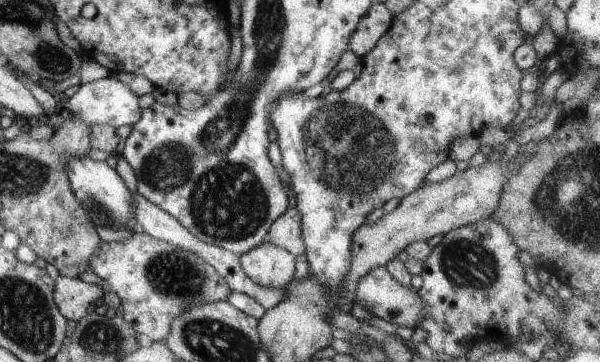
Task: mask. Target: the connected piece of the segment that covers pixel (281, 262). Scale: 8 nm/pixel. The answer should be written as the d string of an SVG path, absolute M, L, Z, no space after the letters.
M270 241L248 249L239 261L243 271L262 286L282 288L294 280L296 257Z

